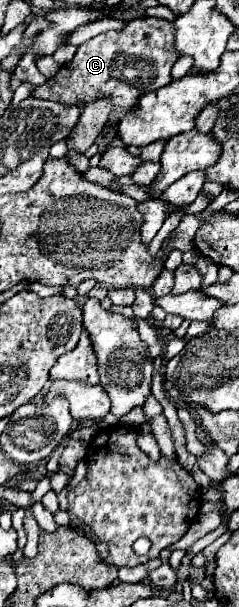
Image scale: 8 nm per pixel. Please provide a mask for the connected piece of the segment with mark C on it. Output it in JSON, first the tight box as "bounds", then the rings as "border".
{"bounds":[33,18,177,124],"border":[[[135,18],[127,22],[121,32],[111,30],[81,44],[73,62],[37,86],[33,96],[61,104],[79,104],[81,100],[89,102],[103,96],[113,98],[113,116],[109,116],[109,122],[117,124],[121,116],[137,104],[141,94],[171,82],[171,66],[175,62],[177,54],[173,52],[173,28],[169,28],[169,22],[161,18]]]}

